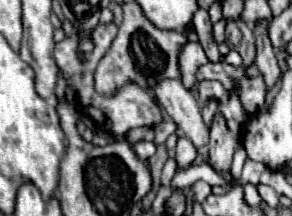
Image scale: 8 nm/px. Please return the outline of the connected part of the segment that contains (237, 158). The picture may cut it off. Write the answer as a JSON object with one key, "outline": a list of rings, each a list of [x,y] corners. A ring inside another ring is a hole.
{"outline":[[[241,146],[241,148],[235,152],[235,156],[233,156],[233,176],[237,178],[237,182],[239,182],[239,174],[241,174],[241,168],[243,168],[245,160],[247,160],[247,152],[245,152],[245,148]]]}

